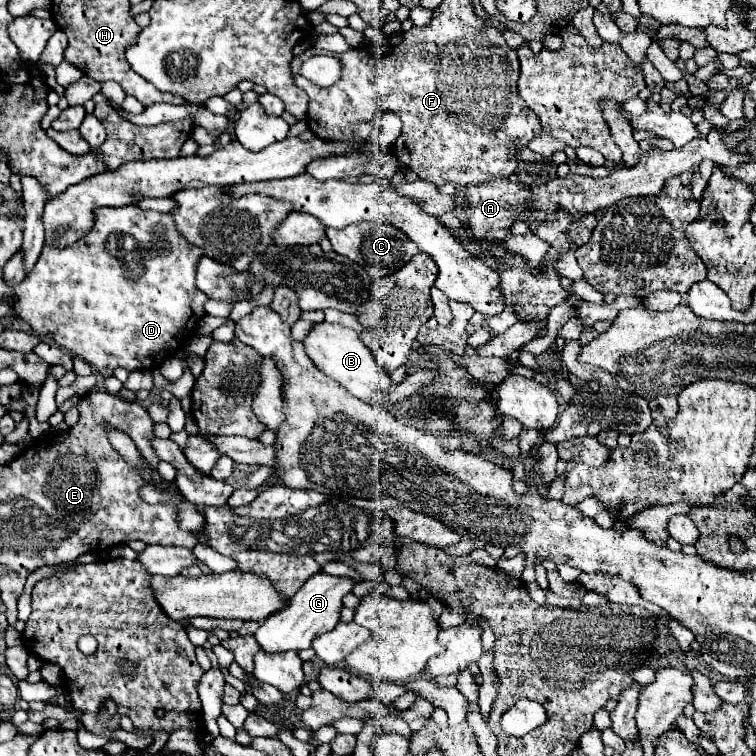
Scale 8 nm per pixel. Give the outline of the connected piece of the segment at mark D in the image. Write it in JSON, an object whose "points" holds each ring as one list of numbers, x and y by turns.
{"points":[[134,204,130,206,120,206,120,208,98,208,94,210,94,226,88,234,84,234,80,240,76,240,72,246,66,248,56,248,52,244,44,244,40,258,36,260,34,268,26,274,26,278,14,286,14,292,18,296,18,304,16,304,16,312,20,314,22,320,26,320,34,330,38,330,40,334,48,334,54,332,56,338,54,342,62,348,72,350,76,356,84,358,92,368,96,368,96,372,104,378,114,376,114,368,126,368,128,372,134,370,154,370,160,366,160,362,176,352,176,338,178,342,182,342,188,336,194,336,198,332,198,322,206,316,204,304,208,300,208,296,204,292,200,292,194,284,194,274,196,274,196,262,200,258,200,250,196,250,194,246,188,246,188,242,184,242,178,234,176,228,172,226,172,216,170,214,162,214,162,212,154,212,154,210,142,210]]}

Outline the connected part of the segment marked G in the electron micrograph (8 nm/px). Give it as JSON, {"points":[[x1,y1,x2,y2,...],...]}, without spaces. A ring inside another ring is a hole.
{"points":[[314,574,304,586,282,606,276,614,270,614,258,632,254,634,260,642,262,650,268,654,288,652,288,650,302,650,310,648,312,640,322,634,324,630,332,630,336,622,340,620,340,608,342,608,342,596,348,594,354,586,354,580,330,576,330,574]]}

